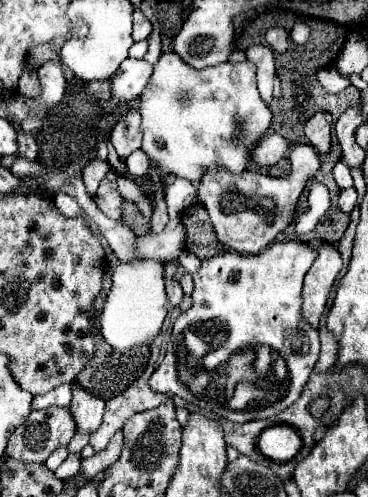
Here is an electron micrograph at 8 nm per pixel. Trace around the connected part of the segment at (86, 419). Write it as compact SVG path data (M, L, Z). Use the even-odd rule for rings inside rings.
M72 384L72 402L70 414L76 422L76 430L82 434L92 434L102 424L104 400L82 390L78 384Z

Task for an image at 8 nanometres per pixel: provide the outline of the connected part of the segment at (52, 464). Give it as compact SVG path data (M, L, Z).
M58 448L58 450L52 452L50 458L46 460L46 468L48 468L50 472L54 472L54 470L66 460L66 456L68 456L68 450L66 450L66 448Z

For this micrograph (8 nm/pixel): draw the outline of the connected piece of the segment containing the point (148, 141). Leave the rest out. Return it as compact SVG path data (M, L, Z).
M166 52L160 56L154 74L142 92L140 102L142 116L142 150L148 154L150 162L158 168L160 176L180 176L192 182L200 182L208 168L226 168L240 174L248 168L250 154L260 138L268 132L272 124L272 112L262 102L256 88L256 66L248 60L240 64L216 64L204 70L194 70L176 52Z

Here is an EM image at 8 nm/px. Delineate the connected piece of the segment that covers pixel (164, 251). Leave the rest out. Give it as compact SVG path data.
M170 222L168 228L164 228L162 234L144 234L134 238L134 248L142 258L158 258L162 262L176 258L180 254L180 248L184 250L184 228L182 224Z

